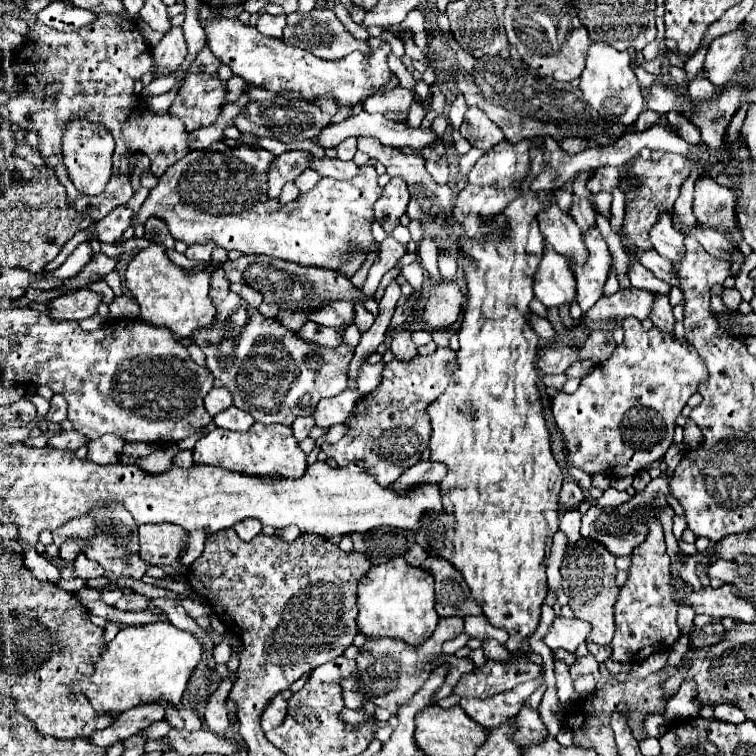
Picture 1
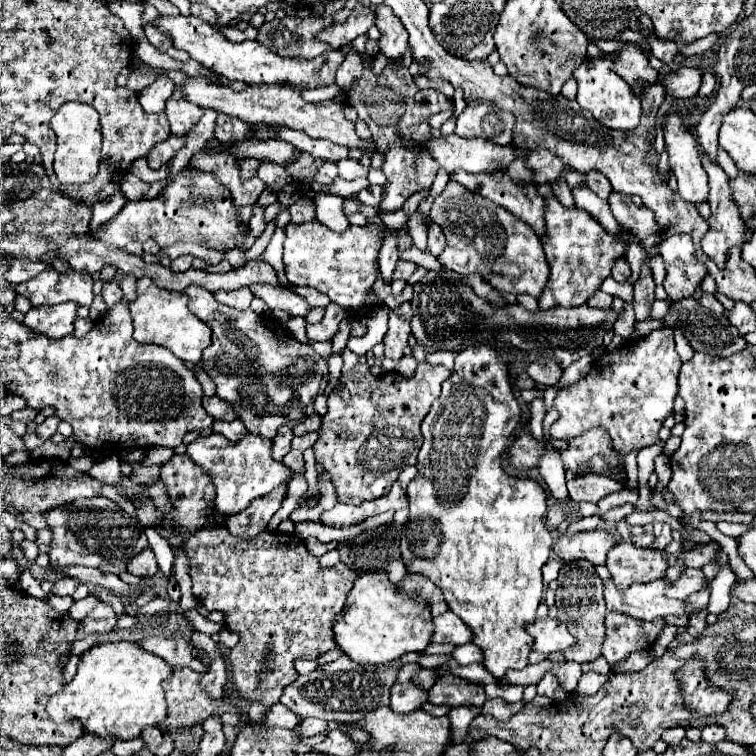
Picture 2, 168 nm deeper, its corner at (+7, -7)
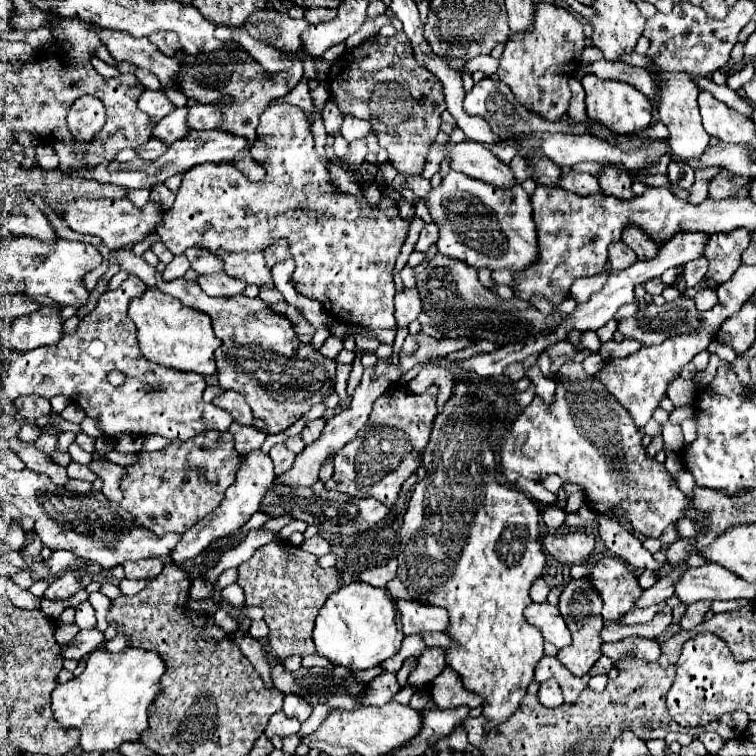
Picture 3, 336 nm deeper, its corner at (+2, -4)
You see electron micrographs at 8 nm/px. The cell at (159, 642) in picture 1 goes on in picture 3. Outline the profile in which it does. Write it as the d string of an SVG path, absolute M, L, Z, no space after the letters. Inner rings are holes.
M127 647L121 653L109 653L105 649L97 649L87 657L87 669L79 677L73 677L71 681L57 685L53 689L51 695L53 715L63 727L73 727L81 733L79 747L85 753L119 749L121 743L137 741L141 731L147 729L149 707L155 701L155 695L159 693L159 679L163 673L165 673L165 663L159 659L159 655L155 655L155 651Z

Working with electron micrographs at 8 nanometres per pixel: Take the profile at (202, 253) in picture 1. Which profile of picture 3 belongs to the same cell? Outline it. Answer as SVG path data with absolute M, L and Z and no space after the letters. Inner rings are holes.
M177 255L177 257L165 267L165 271L163 271L163 279L167 279L167 281L179 279L179 277L185 275L187 269L189 269L189 261L187 261L187 257L185 257L185 255Z

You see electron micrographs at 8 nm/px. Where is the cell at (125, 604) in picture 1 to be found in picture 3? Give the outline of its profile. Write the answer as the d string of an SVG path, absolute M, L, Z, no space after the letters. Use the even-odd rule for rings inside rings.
M81 629L63 649L61 649L61 657L63 659L73 659L73 661L81 661L85 659L89 653L93 653L95 649L101 647L103 643L103 633L99 629Z

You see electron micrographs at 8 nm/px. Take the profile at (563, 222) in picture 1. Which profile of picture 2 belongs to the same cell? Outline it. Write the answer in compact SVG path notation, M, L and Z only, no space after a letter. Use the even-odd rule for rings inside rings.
M456 170L456 172L452 174L452 180L456 180L458 184L462 184L462 186L468 188L468 190L472 190L472 192L476 192L476 194L480 194L480 196L492 200L492 202L496 202L498 206L506 208L506 210L512 212L516 218L520 218L522 222L526 222L540 238L544 238L544 234L546 234L546 222L544 222L546 200L544 200L544 196L538 194L536 186L514 186L514 182L510 182L502 172L498 172L498 174L496 174L496 172L494 172L494 174L490 174L490 172L466 174L464 170Z

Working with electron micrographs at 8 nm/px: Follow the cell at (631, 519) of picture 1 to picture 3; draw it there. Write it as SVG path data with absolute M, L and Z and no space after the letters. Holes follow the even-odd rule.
M571 531L565 535L539 535L539 543L543 545L543 549L563 565L585 561L593 551L593 541L593 535L581 531Z

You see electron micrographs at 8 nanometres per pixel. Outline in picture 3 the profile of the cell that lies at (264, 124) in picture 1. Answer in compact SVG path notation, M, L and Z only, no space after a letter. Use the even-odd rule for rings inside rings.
M189 105L187 107L187 127L189 129L215 129L219 125L219 111L211 105Z

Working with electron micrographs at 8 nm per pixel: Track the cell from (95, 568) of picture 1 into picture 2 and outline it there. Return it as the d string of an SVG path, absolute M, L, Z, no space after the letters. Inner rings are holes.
M64 576L60 580L54 582L54 588L52 588L52 594L58 594L58 596L66 596L66 594L74 594L74 590L80 586L80 580L78 578L70 578L70 576Z

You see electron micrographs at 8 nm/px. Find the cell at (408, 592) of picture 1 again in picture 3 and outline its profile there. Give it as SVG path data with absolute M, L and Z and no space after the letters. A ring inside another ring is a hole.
M361 581L343 585L339 591L331 593L325 605L319 609L313 641L317 653L327 657L331 663L343 665L347 669L377 667L385 659L393 657L403 641L395 601L387 595L387 589L381 587L373 587Z

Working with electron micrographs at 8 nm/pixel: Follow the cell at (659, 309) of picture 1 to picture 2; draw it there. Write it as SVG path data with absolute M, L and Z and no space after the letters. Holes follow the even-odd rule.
M642 264L642 272L640 278L634 282L634 310L636 310L636 320L650 320L650 310L654 304L654 278L652 272L646 264Z

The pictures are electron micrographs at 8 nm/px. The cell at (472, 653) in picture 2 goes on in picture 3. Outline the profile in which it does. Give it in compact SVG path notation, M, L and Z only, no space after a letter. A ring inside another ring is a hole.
M421 633L425 645L429 647L449 647L453 645L453 641L445 635L445 633Z

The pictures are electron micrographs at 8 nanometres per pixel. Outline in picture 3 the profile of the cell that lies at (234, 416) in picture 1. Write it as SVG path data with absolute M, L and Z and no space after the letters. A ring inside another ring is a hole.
M231 423L229 433L235 439L235 449L237 449L239 455L249 455L251 451L261 449L265 437L269 435L267 431L261 431L261 429L255 429L255 427L243 427L239 423Z

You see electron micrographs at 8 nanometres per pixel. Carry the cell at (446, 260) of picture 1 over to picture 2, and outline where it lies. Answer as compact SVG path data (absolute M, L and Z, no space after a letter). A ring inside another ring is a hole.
M417 209L409 218L408 227L413 244L418 249L427 252L427 226L424 222L424 215Z

